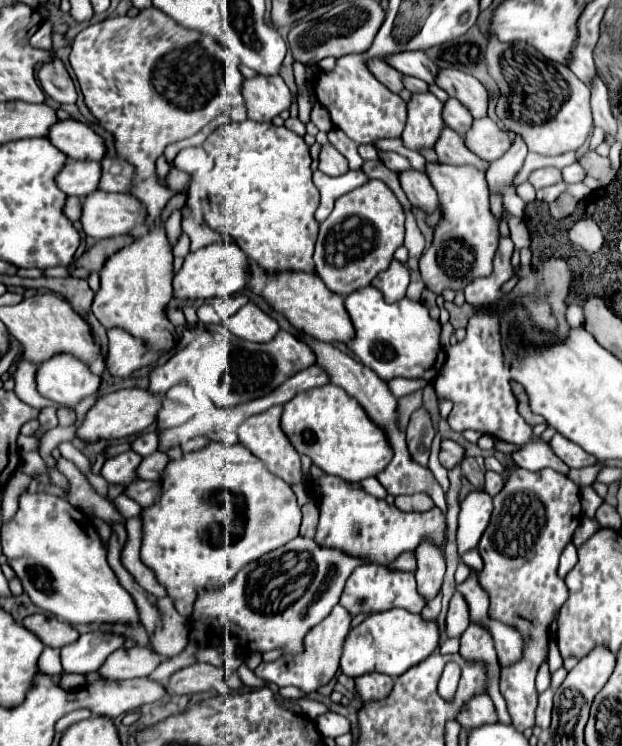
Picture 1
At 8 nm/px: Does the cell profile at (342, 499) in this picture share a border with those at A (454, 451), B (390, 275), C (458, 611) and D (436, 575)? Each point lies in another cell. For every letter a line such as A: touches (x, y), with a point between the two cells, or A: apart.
A: apart
B: apart
C: apart
D: touches (430, 539)

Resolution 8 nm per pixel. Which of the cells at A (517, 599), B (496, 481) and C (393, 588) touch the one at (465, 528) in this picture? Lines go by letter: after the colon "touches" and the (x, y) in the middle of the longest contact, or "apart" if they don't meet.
A: touches (489, 521)
B: touches (488, 492)
C: apart

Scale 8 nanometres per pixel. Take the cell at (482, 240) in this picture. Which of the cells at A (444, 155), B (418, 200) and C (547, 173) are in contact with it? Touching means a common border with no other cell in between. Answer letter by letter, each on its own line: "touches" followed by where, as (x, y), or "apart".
A: touches (462, 165)
B: touches (433, 186)
C: apart

